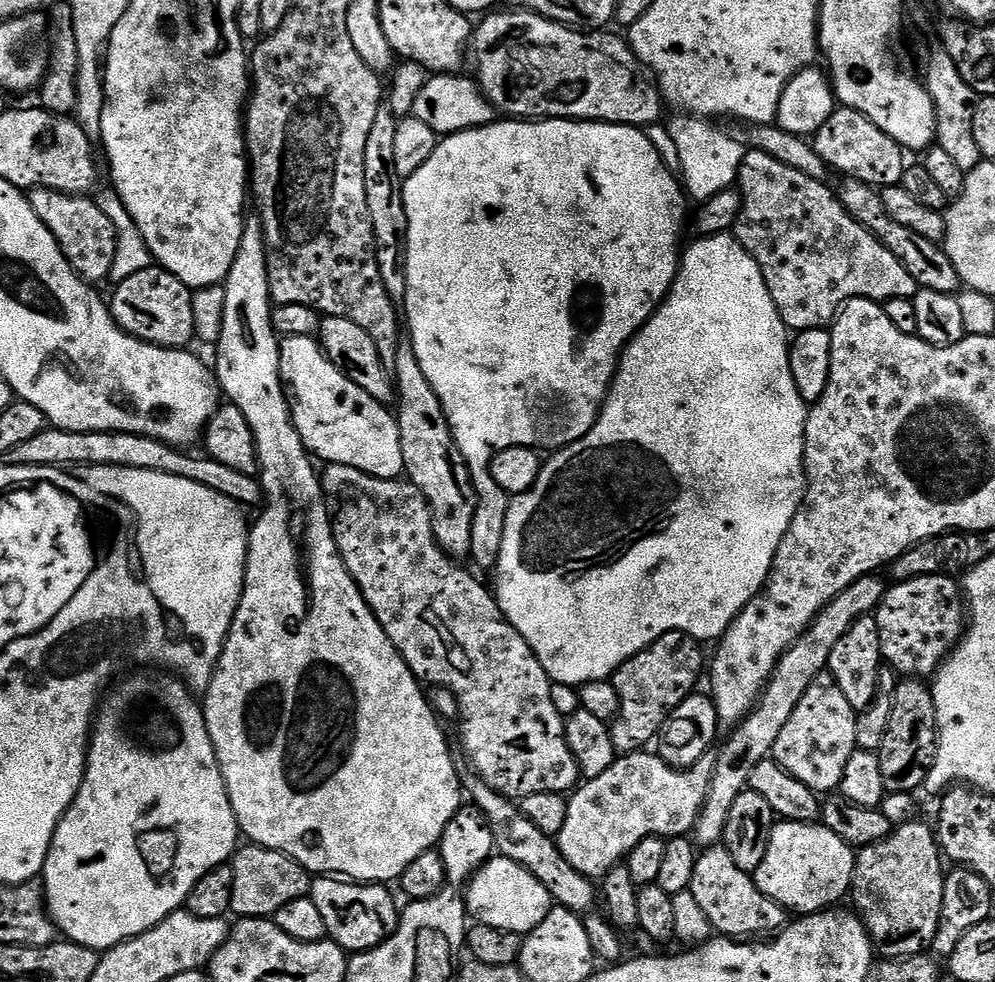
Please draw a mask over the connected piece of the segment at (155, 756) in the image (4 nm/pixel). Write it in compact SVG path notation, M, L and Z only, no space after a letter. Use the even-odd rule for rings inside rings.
M156 670L149 671L149 673L149 676L126 677L112 693L109 691L101 699L94 717L92 738L88 745L88 765L84 771L84 781L74 802L66 810L66 814L54 830L54 838L50 842L50 850L44 863L42 883L48 915L56 923L57 929L63 935L64 932L68 935L65 937L71 943L81 944L87 948L97 950L113 948L158 926L158 922L166 919L171 912L181 911L185 907L190 890L194 890L196 883L210 870L229 863L238 847L236 815L220 773L216 751L210 742L201 701L197 699L183 679L172 674L161 674Z

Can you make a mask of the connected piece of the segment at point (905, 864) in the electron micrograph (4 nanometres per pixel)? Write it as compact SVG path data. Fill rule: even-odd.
M917 818L895 825L889 836L856 852L850 900L856 903L855 911L866 921L875 951L879 955L881 952L881 957L884 958L921 955L935 938L938 922L942 918L945 861L942 859L940 842L936 839L933 825L923 824L922 820Z

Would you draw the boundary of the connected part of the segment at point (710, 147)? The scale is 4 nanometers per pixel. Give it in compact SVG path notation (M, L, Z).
M680 116L673 124L669 123L667 129L674 138L674 146L678 146L683 187L693 201L706 201L737 183L746 151L745 145L737 137L736 141L734 137L727 136L722 129L715 128L696 116Z

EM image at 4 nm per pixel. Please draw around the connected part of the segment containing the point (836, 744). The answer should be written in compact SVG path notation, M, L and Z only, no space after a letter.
M821 674L814 678L810 690L802 694L802 702L794 706L794 714L790 714L786 726L782 726L782 734L778 734L778 742L774 742L771 759L777 760L784 769L798 782L810 786L817 794L832 794L842 782L842 770L856 747L856 717L858 713L846 702L842 690L834 682L834 678Z

